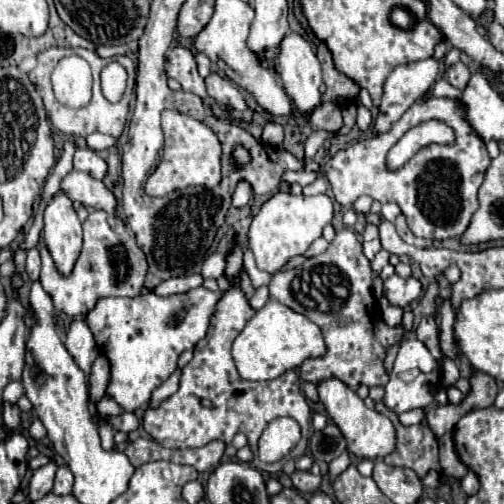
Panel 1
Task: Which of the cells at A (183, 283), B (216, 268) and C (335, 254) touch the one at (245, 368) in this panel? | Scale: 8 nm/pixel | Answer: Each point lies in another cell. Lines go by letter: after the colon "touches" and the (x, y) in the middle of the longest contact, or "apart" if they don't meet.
A: apart
B: apart
C: touches (310, 321)

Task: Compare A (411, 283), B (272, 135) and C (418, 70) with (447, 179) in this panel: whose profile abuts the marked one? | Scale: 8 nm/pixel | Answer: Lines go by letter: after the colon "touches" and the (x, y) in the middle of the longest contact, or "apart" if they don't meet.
A: apart
B: apart
C: touches (396, 120)

